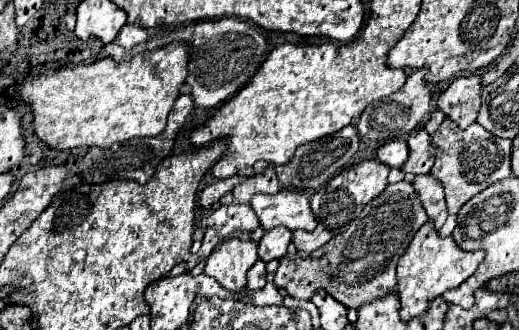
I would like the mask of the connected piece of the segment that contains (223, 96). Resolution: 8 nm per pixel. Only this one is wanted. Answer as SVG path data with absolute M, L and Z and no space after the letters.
M233 17L185 25L181 29L163 35L157 45L165 45L171 41L193 43L187 85L191 87L195 105L205 109L215 109L223 105L227 99L231 99L235 93L239 93L253 79L257 69L263 65L265 49L267 49L267 39L255 25L249 25L247 21Z

